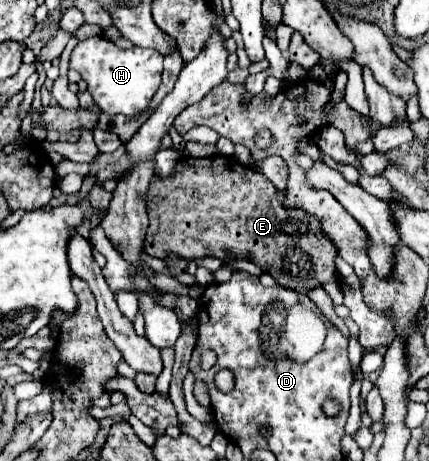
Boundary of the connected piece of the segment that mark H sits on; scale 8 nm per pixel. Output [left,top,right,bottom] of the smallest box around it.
[69,38,163,116]

